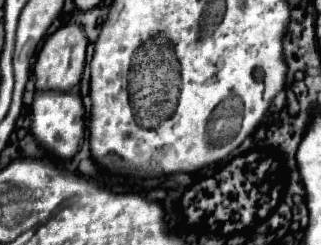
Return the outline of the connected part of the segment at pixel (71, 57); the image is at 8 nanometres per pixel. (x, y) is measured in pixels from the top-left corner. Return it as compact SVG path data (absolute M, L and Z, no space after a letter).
M66 23L58 27L42 45L36 63L34 63L34 77L36 77L36 87L54 87L54 89L72 89L74 85L80 83L82 71L84 71L84 59L86 59L86 33L84 27L78 23Z

